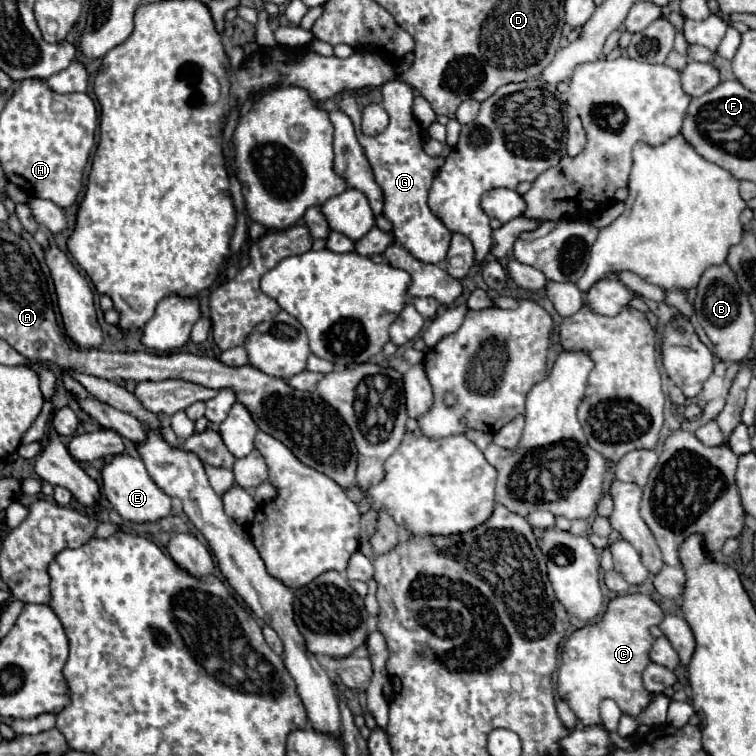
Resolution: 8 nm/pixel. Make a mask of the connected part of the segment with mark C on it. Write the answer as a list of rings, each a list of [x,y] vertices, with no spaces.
[[[644,593],[614,597],[600,623],[576,629],[562,649],[562,665],[558,671],[558,695],[570,705],[576,717],[586,725],[602,723],[600,703],[614,699],[626,715],[638,715],[650,705],[650,693],[642,685],[642,671],[650,663],[648,651],[654,643],[650,627],[664,619],[664,611]]]

